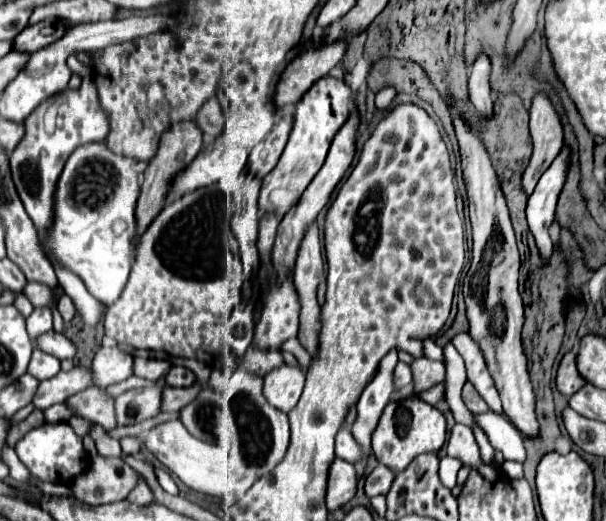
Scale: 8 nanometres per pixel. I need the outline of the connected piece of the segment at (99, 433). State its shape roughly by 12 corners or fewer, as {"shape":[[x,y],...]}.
{"shape":[[91,423],[99,455],[121,457],[119,441],[111,439],[99,423]]}

